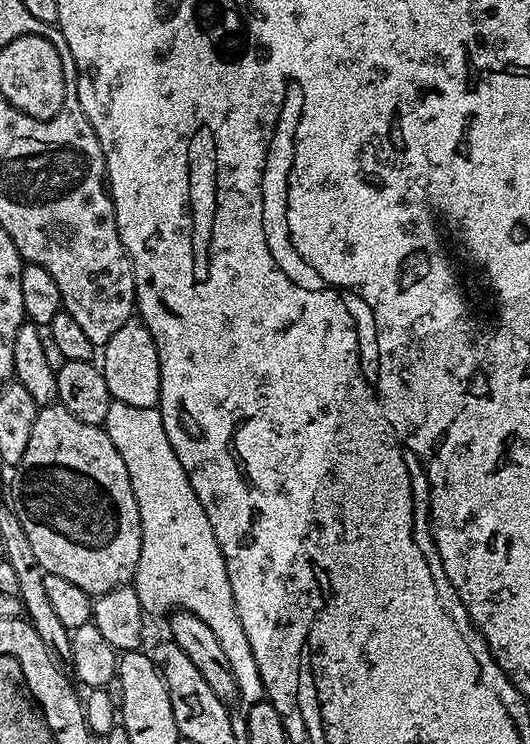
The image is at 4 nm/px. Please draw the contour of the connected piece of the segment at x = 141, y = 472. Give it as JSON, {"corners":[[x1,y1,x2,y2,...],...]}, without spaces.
{"corners":[[113,400,102,427,110,442,114,442,114,450,122,454,122,462,126,462,130,486,138,502,142,530,142,550,134,577,138,602,148,614,183,610,202,618,214,630,230,661,240,700,248,706,261,703,266,696,262,674,258,674,250,638,246,638,234,606,234,590,230,590,218,538,210,530,210,518,206,518,206,510,202,510,202,502,198,502,198,494,190,486,188,472,178,462,170,438,166,438,159,407,126,406,126,402]]}

